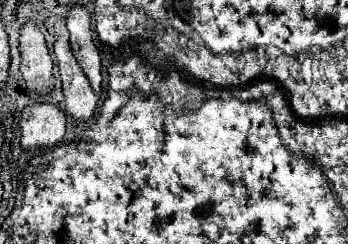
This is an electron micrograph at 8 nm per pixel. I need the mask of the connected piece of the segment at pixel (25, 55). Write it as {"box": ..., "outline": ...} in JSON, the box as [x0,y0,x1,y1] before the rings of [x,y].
{"box":[20,23,54,95],"outline":[[[26,23],[20,35],[20,73],[26,81],[30,93],[48,95],[54,91],[54,77],[52,77],[52,57],[46,47],[44,35],[38,31],[36,25]]]}

